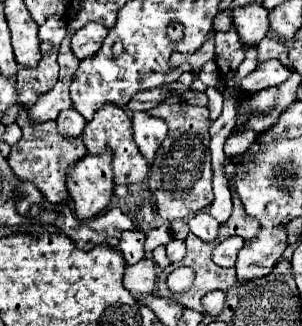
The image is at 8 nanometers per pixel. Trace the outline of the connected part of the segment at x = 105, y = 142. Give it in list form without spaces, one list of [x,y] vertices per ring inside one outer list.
[[[104,104],[100,110],[96,110],[94,118],[84,128],[82,140],[84,140],[84,146],[88,148],[90,154],[104,152],[106,148],[110,148],[114,152],[112,170],[114,170],[114,182],[116,184],[130,186],[134,182],[142,182],[148,176],[148,162],[144,160],[144,156],[140,156],[138,146],[132,140],[132,122],[130,122],[130,116],[120,106]]]

